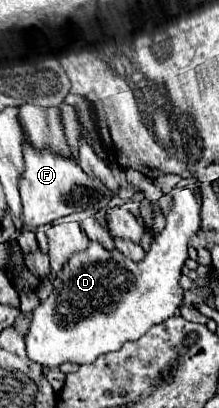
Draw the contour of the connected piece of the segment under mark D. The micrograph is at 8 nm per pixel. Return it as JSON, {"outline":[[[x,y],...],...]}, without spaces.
{"outline":[[[174,188],[172,190],[172,210],[168,212],[168,222],[162,234],[158,234],[152,242],[152,248],[144,256],[142,262],[134,264],[132,260],[126,260],[118,250],[108,252],[100,244],[90,242],[86,252],[74,254],[68,264],[62,268],[54,282],[54,290],[48,296],[46,302],[42,302],[34,314],[30,328],[24,336],[26,340],[26,354],[32,362],[48,368],[58,368],[64,362],[72,364],[92,364],[98,356],[118,350],[128,340],[138,340],[142,334],[146,334],[154,324],[164,322],[166,318],[176,314],[176,308],[182,304],[184,290],[180,288],[180,268],[184,266],[188,258],[188,244],[190,240],[200,232],[202,220],[202,200],[198,188]]]}

